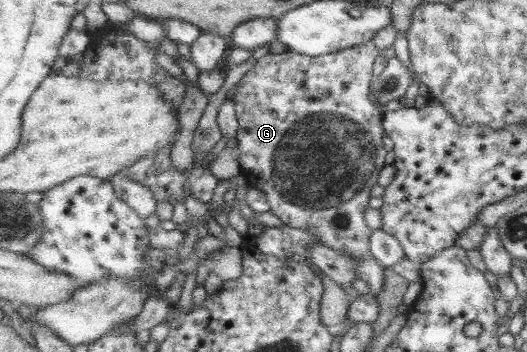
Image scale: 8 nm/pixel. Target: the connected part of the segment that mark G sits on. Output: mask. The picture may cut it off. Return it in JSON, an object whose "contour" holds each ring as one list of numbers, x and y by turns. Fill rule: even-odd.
{"contour":[[373,40,348,47,347,49,313,57,312,55,303,55,290,50,282,53,269,53,264,55,254,66,241,78,231,92,231,97,236,105,237,117,240,123,237,141,240,149,239,163,241,163,242,176,245,177,247,187,253,187,263,191,266,194,271,212,279,218,283,224,289,227,309,231,317,237,317,242,331,247,341,253,349,253,356,259,356,266,360,271,359,279,365,281,371,293,379,299,378,295,382,292,386,277,385,267,380,264,378,259,373,256,370,247,370,238,373,236,373,229,366,222,365,213,369,208,369,199,373,197,373,187,377,186,377,179,381,169,385,167,385,157,387,149,383,145,383,135,385,132,384,112,377,106,376,100,372,95,373,65,377,61,381,50,376,46]]}

